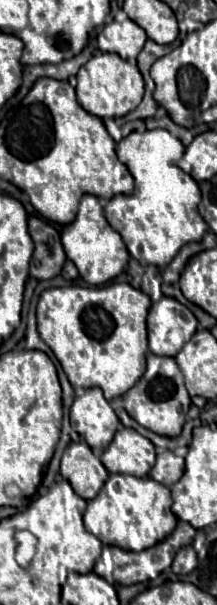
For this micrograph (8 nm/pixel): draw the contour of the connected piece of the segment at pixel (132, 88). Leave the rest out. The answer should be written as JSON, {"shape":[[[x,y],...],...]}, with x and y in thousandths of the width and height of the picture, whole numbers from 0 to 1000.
{"shape":[[[525,88],[433,91],[387,111],[369,111],[350,131],[359,131],[359,140],[350,140],[359,170],[378,174],[387,183],[406,183],[415,190],[442,190],[461,197],[571,193],[581,187],[599,187],[608,180],[636,177],[636,170],[654,167],[654,157],[664,157],[664,134],[654,134],[636,111],[599,107],[590,101],[571,101],[562,94],[544,94]]]}

